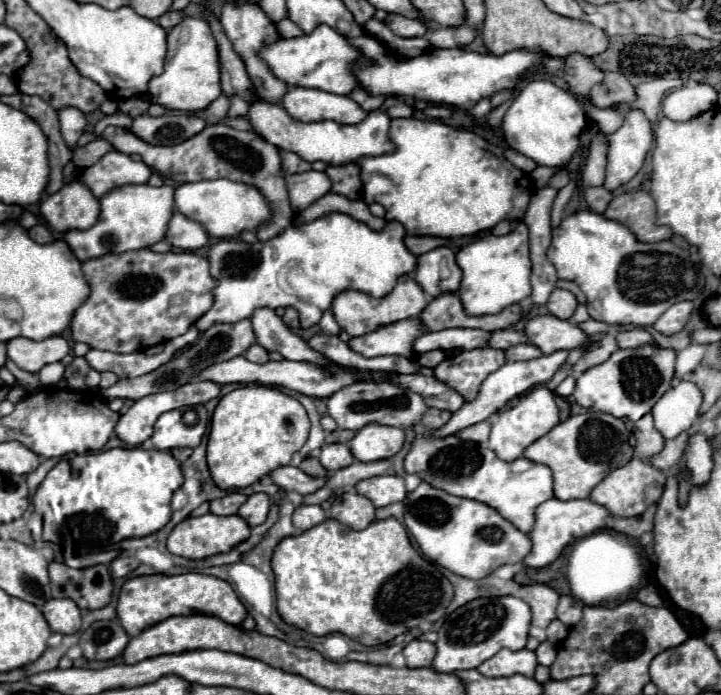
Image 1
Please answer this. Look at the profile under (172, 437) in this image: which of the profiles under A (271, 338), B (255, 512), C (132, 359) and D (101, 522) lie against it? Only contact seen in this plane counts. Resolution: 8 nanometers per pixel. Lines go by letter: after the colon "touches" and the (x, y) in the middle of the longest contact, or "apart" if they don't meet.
A: apart
B: apart
C: apart
D: touches (161, 449)

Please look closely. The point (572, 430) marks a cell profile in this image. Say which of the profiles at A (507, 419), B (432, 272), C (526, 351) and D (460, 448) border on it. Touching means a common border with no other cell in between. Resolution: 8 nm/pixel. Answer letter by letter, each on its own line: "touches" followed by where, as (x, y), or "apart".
A: touches (539, 438)
B: apart
C: apart
D: touches (550, 470)

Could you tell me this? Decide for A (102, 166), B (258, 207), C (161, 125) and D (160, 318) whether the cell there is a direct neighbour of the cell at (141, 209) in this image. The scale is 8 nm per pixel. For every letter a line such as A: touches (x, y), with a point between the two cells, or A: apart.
A: touches (121, 186)
B: touches (173, 197)
C: apart
D: touches (115, 253)

